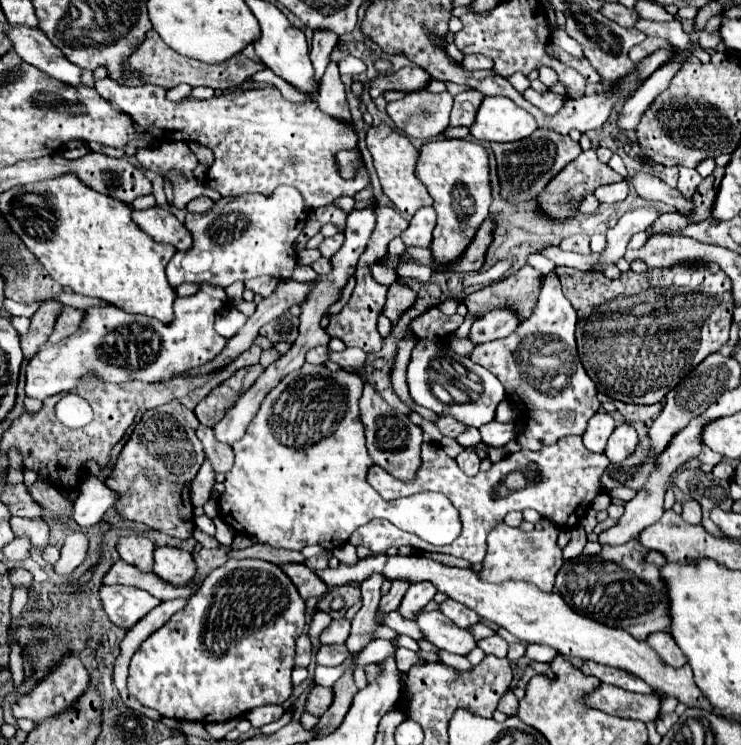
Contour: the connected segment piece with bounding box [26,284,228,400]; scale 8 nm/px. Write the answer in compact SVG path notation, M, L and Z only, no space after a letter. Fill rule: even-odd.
M198 284L198 292L186 298L176 298L174 302L174 320L172 324L160 324L160 320L140 314L128 314L116 306L104 306L104 308L86 308L86 318L80 326L80 330L58 344L46 342L40 346L40 350L32 356L32 360L26 366L26 396L44 400L48 396L72 390L78 382L78 376L86 372L94 372L106 382L130 382L130 380L142 380L142 382L164 382L170 378L176 378L188 370L200 368L206 362L214 360L226 346L228 338L220 336L214 330L214 320L218 310L222 310L228 304L226 290L214 284Z

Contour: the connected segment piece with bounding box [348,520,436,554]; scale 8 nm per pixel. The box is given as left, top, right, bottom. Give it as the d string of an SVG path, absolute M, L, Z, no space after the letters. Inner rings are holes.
M372 520L364 526L360 526L348 540L350 544L358 546L366 546L370 552L380 554L386 552L390 546L410 546L410 548L418 548L418 550L430 550L436 552L436 546L422 542L418 536L408 534L400 528L396 528L392 522L388 520Z

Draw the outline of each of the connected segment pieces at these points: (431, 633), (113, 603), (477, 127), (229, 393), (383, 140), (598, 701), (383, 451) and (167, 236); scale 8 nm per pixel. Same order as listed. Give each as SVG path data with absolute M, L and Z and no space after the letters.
M438 610L418 612L414 622L418 624L424 638L432 642L436 648L448 650L452 654L462 654L462 656L468 654L472 648L476 648L476 640L472 638L472 634L452 624L452 620L444 618L444 614L440 614Z
M106 586L100 588L100 600L108 618L120 628L132 628L144 614L156 608L160 602L142 588L132 586Z
M492 96L482 100L470 134L480 142L514 142L530 136L536 128L536 120L510 98Z
M248 366L238 370L232 378L224 380L220 386L216 386L196 408L196 418L200 420L200 424L204 426L214 426L224 414L226 410L230 410L234 406L234 402L238 400L240 392L244 392L246 388L252 386L252 382L262 374L262 366Z
M380 124L380 126L368 128L366 144L368 144L368 150L370 150L372 158L374 158L374 168L378 172L382 190L392 200L392 204L398 208L400 214L412 216L420 206L430 206L432 204L430 194L426 192L424 184L414 174L414 164L416 164L418 150L412 146L408 136L392 130L386 124Z
M608 684L594 690L588 698L588 704L606 714L642 722L654 720L660 714L660 698L656 694L634 694Z
M364 384L364 394L360 398L360 420L366 430L366 448L374 464L382 466L388 474L396 476L398 480L404 480L406 484L408 480L414 480L416 470L420 470L420 446L422 446L420 426L412 424L406 414L396 412L396 408L388 406L370 384Z
M154 206L148 210L134 210L132 220L138 224L142 232L152 236L152 240L160 244L170 244L176 250L188 252L192 248L192 234L184 228L184 224L168 210Z

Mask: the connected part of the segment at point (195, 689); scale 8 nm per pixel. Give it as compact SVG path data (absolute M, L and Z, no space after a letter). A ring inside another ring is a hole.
M228 560L224 566L218 566L216 570L212 570L208 574L208 578L200 584L198 592L192 598L188 598L188 604L180 612L176 612L160 630L150 634L140 644L140 648L134 652L132 662L130 662L128 692L140 704L158 710L162 716L184 718L184 720L194 720L194 722L220 722L220 720L204 720L204 718L210 716L210 714L236 718L240 714L248 714L248 710L258 708L258 706L282 704L292 694L290 674L292 674L292 668L294 668L294 664L292 664L292 660L294 660L294 644L296 644L296 638L302 634L304 624L306 624L304 622L304 600L296 592L296 586L292 584L292 580L288 580L288 576L284 576L284 570L280 566L276 566L272 562L266 562L266 560Z

